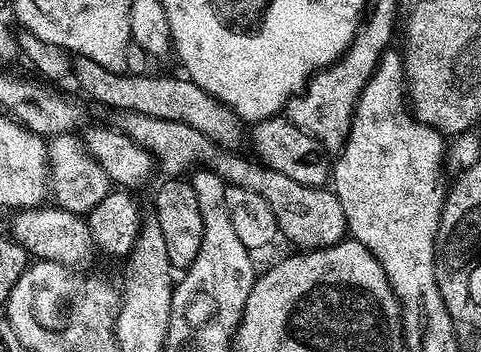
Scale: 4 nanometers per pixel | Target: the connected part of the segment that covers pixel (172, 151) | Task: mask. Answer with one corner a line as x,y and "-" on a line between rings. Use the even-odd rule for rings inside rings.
112,110
105,119
112,129
125,134
141,148
148,150
163,174
181,177
197,166
204,165
215,172
228,186
245,187
263,196
275,213
278,232
301,249
320,249
342,242
347,233
345,214
338,197
327,187
301,185
257,161
248,161
240,152
224,150
211,140
182,122
167,121
134,110

